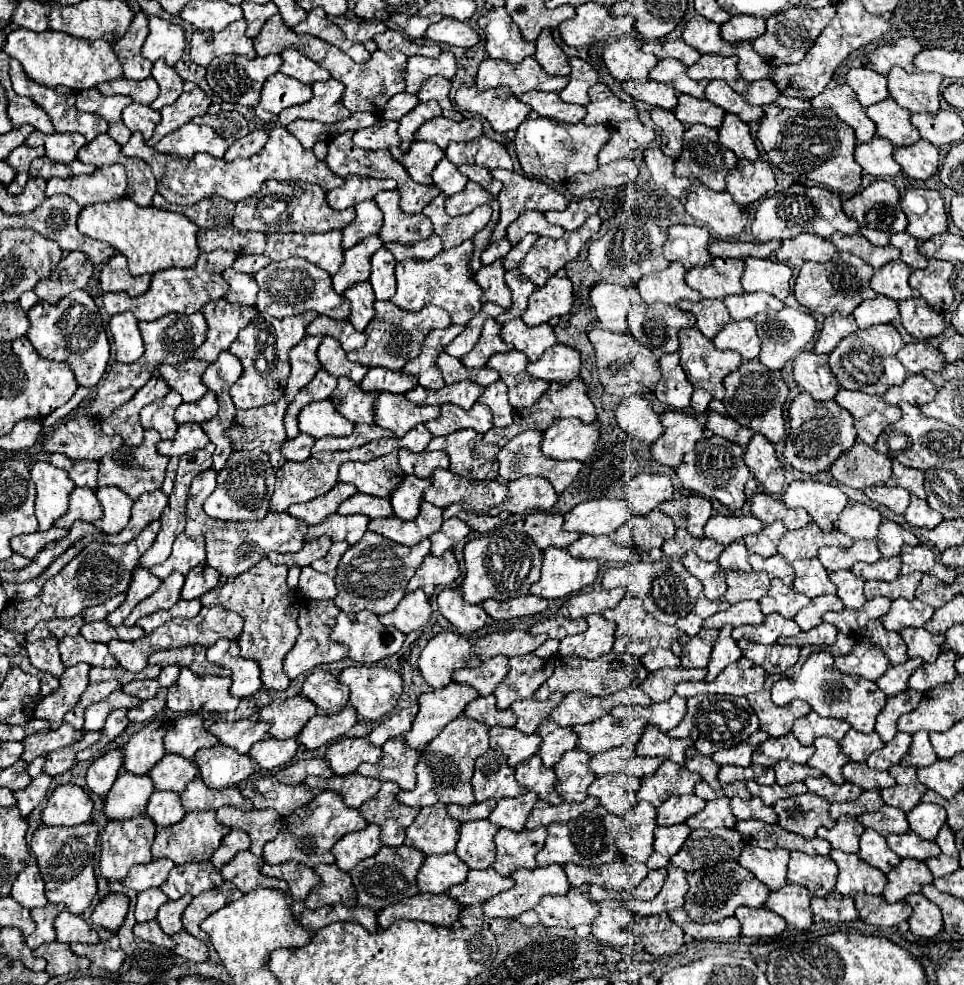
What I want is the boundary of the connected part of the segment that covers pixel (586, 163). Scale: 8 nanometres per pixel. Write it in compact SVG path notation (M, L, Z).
M528 117L516 131L516 153L524 175L530 179L550 179L566 183L578 173L592 173L598 167L598 151L608 141L606 125L556 123L546 117Z

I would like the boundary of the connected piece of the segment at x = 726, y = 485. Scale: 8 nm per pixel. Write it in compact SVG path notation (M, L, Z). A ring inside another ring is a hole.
M708 437L696 443L694 451L686 453L682 465L676 469L684 489L704 495L708 499L716 499L726 505L730 511L736 511L744 505L744 485L750 479L750 471L742 461L744 447L730 443L722 437Z

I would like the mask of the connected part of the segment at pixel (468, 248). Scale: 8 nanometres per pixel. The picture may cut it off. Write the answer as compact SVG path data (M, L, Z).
M464 241L460 247L442 251L430 261L412 259L412 261L396 263L398 289L390 301L404 311L420 311L424 305L438 305L450 313L452 323L466 325L482 307L480 303L482 289L468 275L468 263L472 259L472 251L474 251L472 241Z

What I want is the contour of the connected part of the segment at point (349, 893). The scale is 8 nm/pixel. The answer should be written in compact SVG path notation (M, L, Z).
M316 865L314 871L320 875L322 883L320 887L312 889L312 893L306 897L306 907L308 909L318 909L324 905L356 905L356 891L352 885L352 879L348 873L340 871L336 865Z

